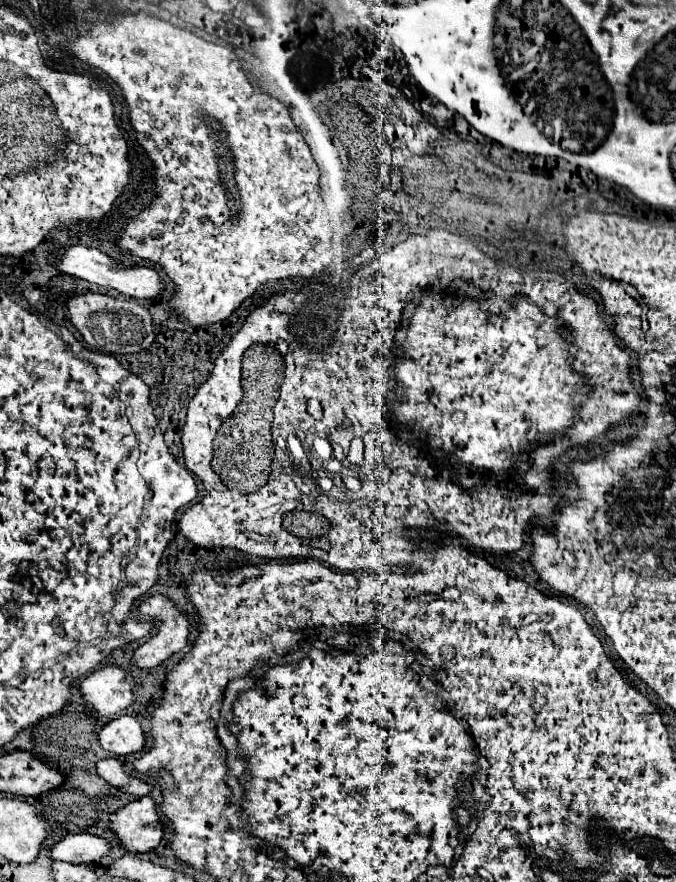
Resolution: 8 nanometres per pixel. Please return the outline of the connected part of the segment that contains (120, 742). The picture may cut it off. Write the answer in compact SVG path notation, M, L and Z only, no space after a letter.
M120 715L100 731L100 745L114 755L138 753L146 745L144 729L132 715Z

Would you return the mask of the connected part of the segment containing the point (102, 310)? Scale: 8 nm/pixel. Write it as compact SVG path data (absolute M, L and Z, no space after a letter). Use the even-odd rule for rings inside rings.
M84 293L84 295L74 295L68 301L68 309L70 309L70 321L80 331L84 341L94 351L100 353L108 353L108 355L140 353L150 349L150 345L156 341L158 335L148 309L134 301L114 299L102 293Z

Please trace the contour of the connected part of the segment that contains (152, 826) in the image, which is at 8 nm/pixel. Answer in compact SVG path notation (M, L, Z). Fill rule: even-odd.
M148 795L114 813L108 827L118 835L122 845L134 853L156 849L166 833L158 807Z

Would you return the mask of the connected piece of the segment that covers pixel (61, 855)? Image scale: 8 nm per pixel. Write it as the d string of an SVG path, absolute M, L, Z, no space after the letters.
M90 833L66 835L62 841L52 845L52 859L90 865L100 861L104 855L108 855L110 849L112 843L98 835L90 835Z

